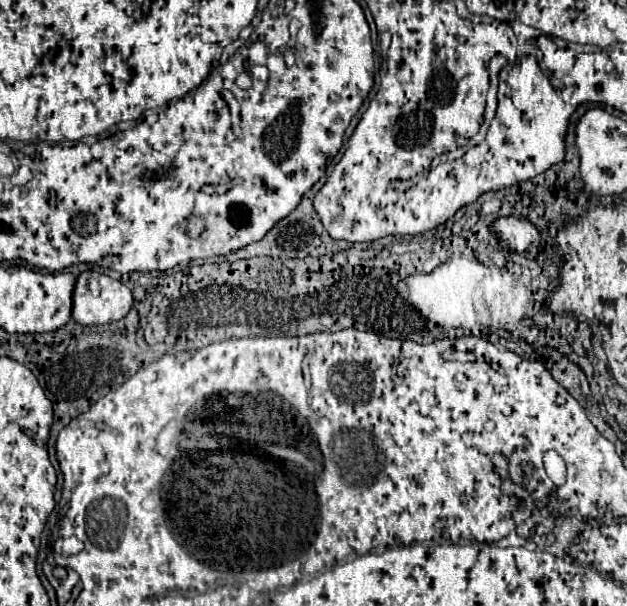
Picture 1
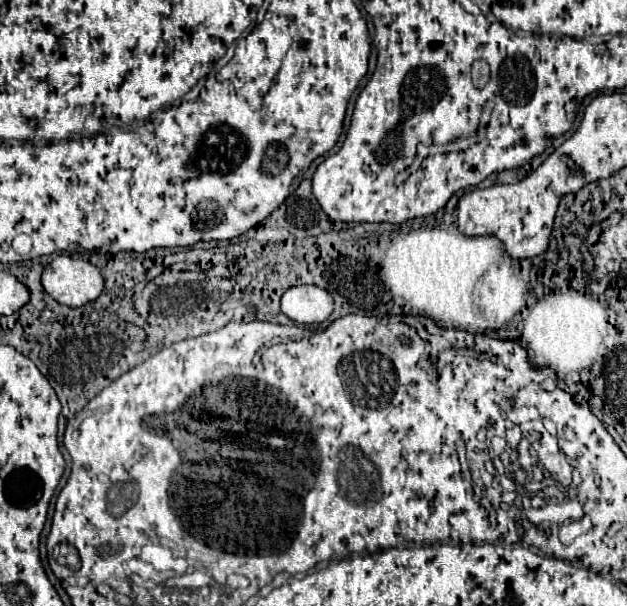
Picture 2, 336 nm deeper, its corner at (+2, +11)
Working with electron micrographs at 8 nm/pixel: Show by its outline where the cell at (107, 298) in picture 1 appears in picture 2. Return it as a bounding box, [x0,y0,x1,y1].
[41,254,105,308]

